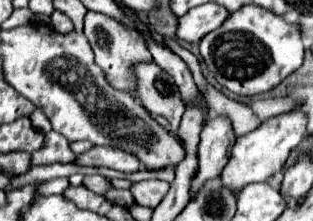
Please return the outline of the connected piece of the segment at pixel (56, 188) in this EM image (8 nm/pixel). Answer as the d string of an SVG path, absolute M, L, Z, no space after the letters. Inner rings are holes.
M54 178L54 180L42 182L40 188L38 188L38 192L42 192L42 194L62 194L68 186L70 186L68 178Z

